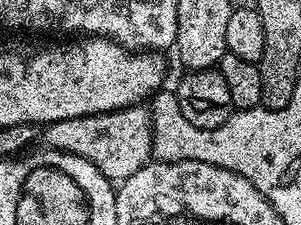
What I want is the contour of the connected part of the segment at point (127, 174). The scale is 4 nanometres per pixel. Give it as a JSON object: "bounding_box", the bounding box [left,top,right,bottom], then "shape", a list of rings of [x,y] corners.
{"bounding_box":[48,106,153,181],"shape":[[[147,106],[123,107],[101,115],[70,117],[52,126],[52,141],[48,147],[53,151],[65,151],[90,161],[107,179],[123,181],[134,177],[153,158],[152,112]]]}

